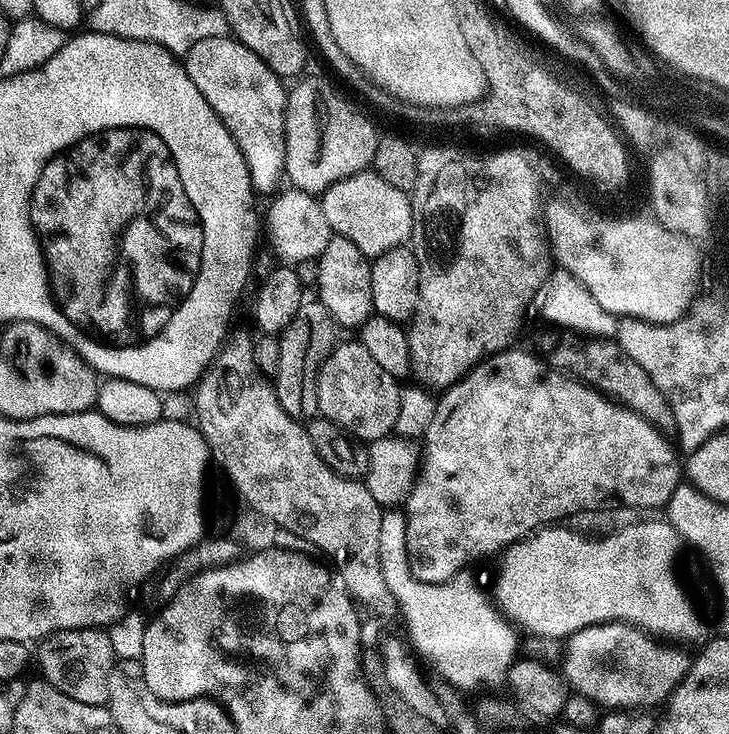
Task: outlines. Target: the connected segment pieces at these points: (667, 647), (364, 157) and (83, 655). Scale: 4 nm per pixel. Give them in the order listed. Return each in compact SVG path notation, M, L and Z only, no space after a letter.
M609 622L606 624L591 624L588 628L578 630L573 636L567 637L562 671L568 687L572 692L581 692L599 704L604 710L648 710L655 704L663 705L671 696L672 691L680 685L682 678L688 673L688 667L693 662L691 655L687 656L675 643L665 642L655 635L649 634L643 628L627 622Z
M318 77L300 78L291 85L284 111L286 180L302 192L322 194L334 182L365 171L375 156L380 136L376 128L330 85Z
M94 627L52 632L39 641L37 648L34 652L34 660L36 664L40 663L39 675L46 683L62 690L62 694L78 702L107 705L110 694L110 674L117 662L107 631Z

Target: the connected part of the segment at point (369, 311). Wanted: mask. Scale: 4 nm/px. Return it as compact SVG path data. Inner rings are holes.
M333 235L332 240L326 246L326 250L318 258L318 278L314 285L318 290L318 299L326 306L326 310L336 320L341 329L359 329L369 316L373 315L372 291L370 290L370 270L372 265L369 257L354 246L346 238Z

